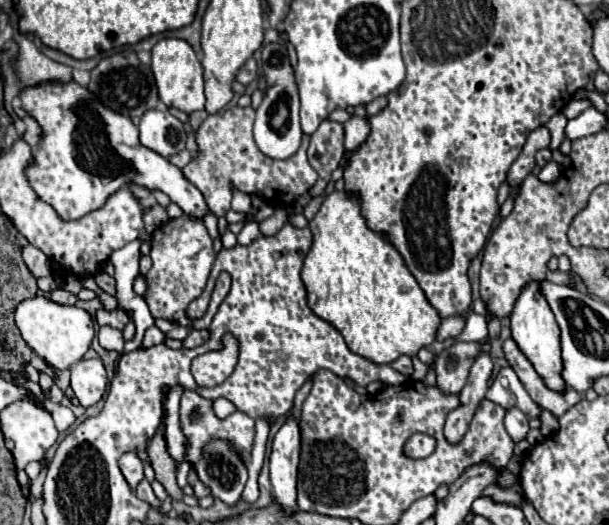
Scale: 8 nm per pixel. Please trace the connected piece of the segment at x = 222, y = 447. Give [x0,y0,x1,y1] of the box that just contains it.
[194,441,248,505]

